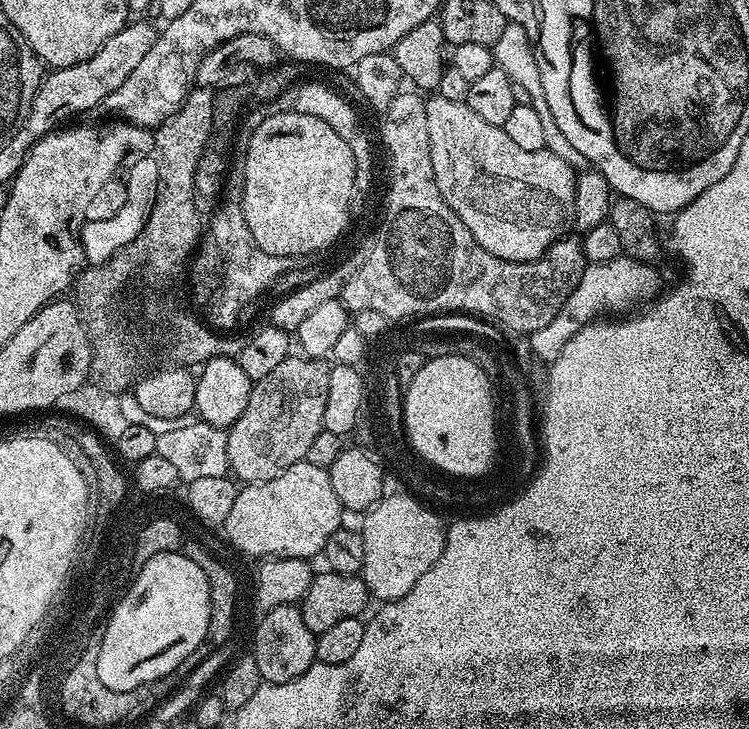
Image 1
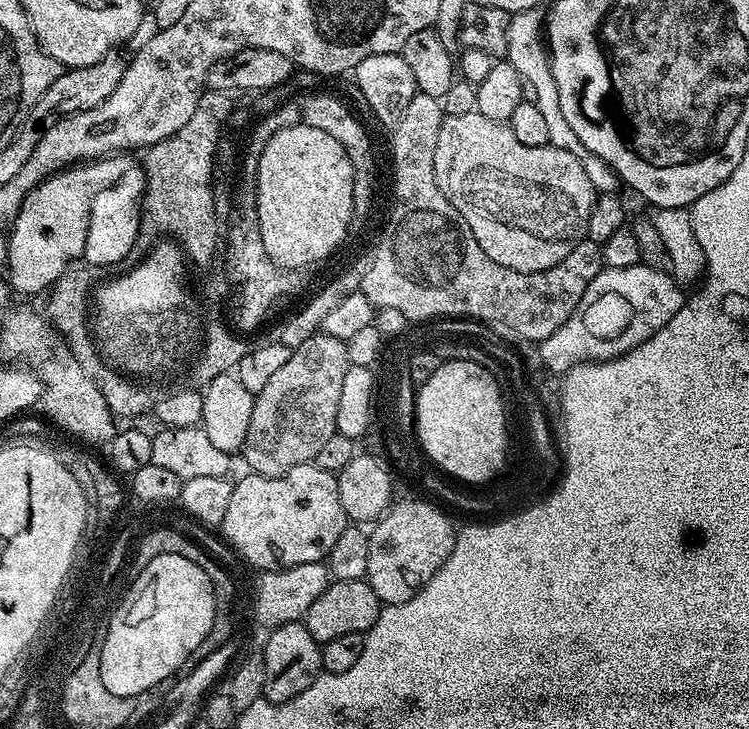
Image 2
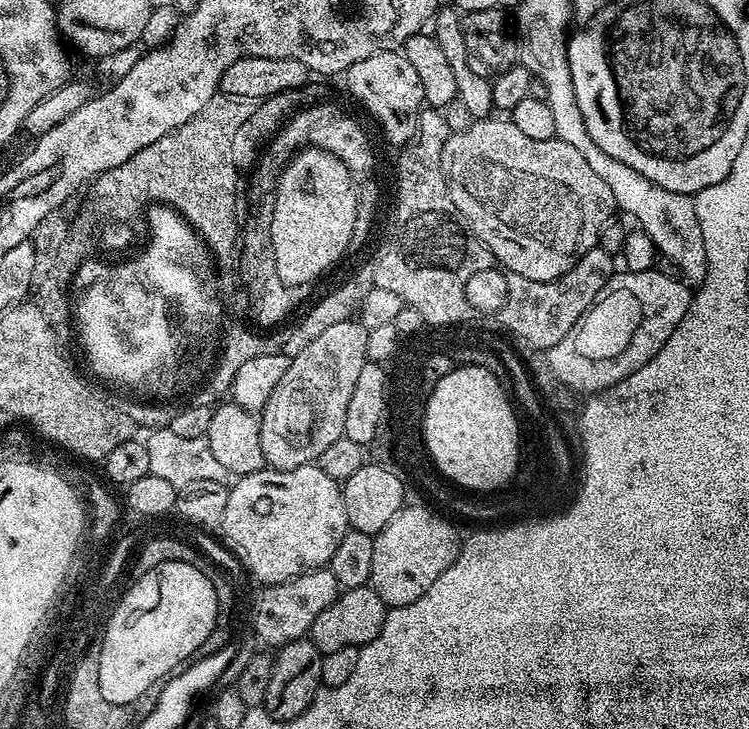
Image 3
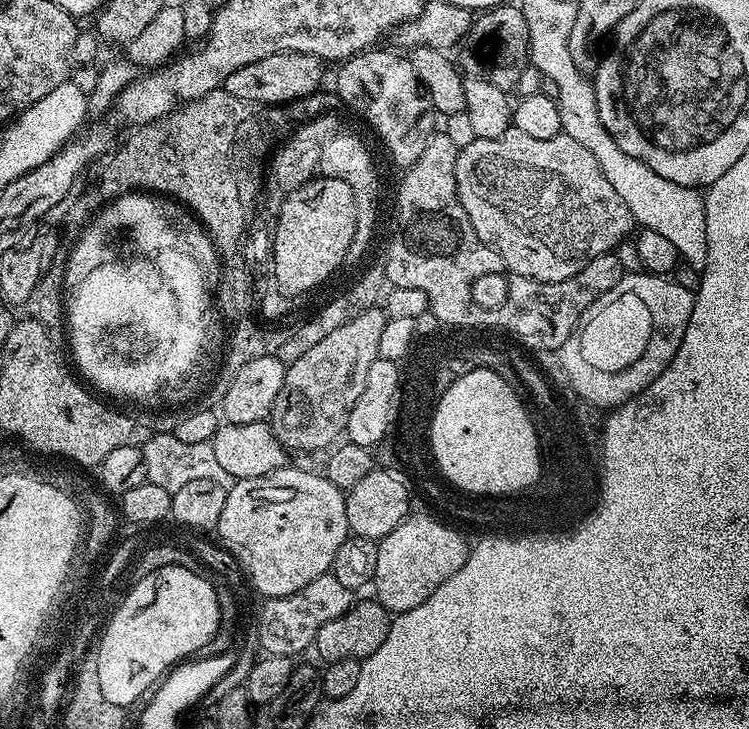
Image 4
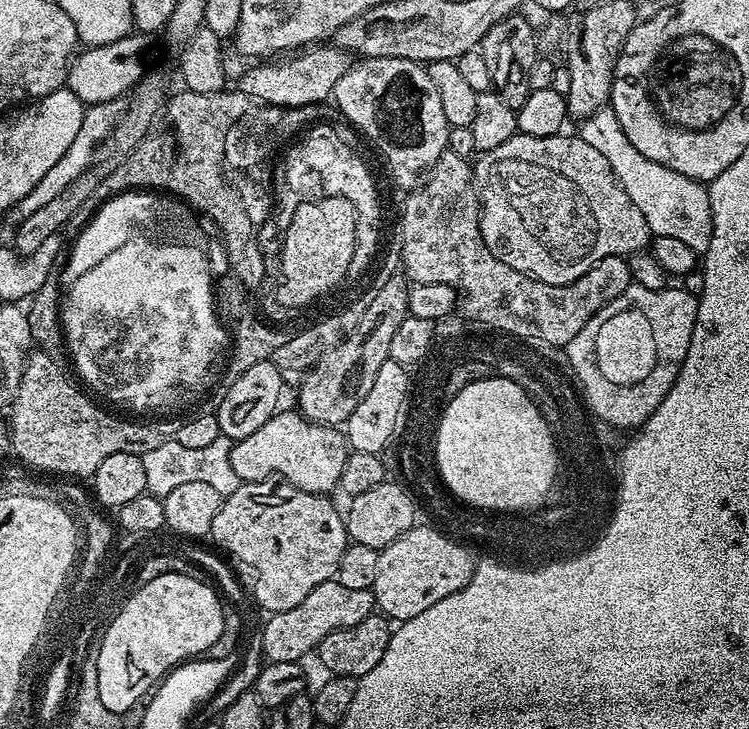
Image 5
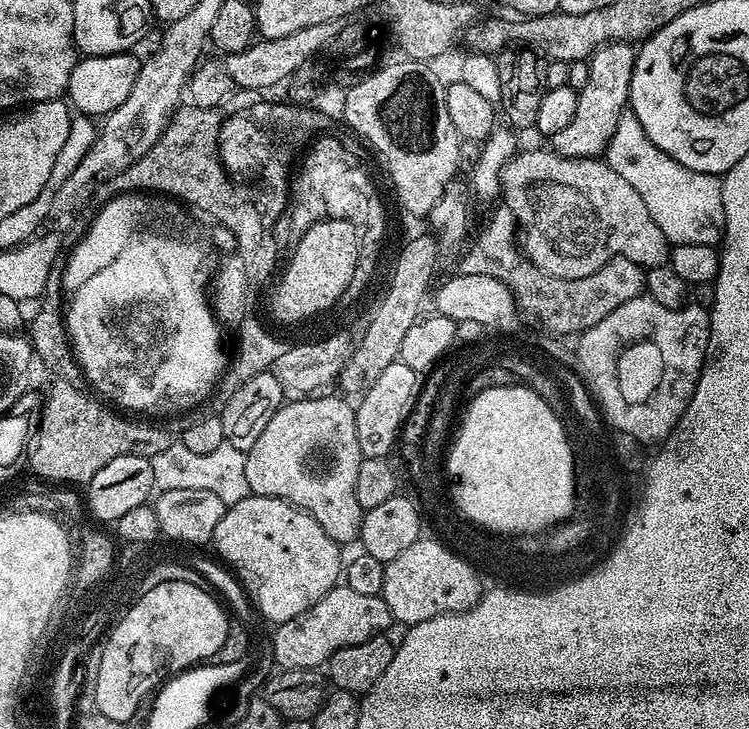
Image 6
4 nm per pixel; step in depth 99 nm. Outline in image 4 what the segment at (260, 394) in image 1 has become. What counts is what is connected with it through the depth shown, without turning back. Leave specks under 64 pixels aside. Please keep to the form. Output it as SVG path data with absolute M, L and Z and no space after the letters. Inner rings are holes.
M379 307L367 308L285 367L282 390L274 409L276 438L285 449L316 452L335 445L345 435L350 410L354 410L354 402L358 402L366 386L370 365L379 357L378 342L382 342L385 323L385 313Z

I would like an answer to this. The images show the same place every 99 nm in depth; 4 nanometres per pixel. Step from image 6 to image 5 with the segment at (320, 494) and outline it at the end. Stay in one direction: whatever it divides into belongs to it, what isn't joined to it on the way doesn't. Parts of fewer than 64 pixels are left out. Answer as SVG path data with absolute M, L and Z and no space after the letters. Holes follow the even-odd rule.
M277 411L276 415L270 418L270 422L266 422L266 426L261 426L259 430L254 430L254 434L249 434L248 437L233 443L230 450L230 464L234 468L234 473L242 482L279 478L289 480L291 484L307 492L331 493L331 488L335 489L339 485L342 466L346 464L350 451L347 435L339 427L331 424L313 424L311 420L300 415L299 411L284 411Z

